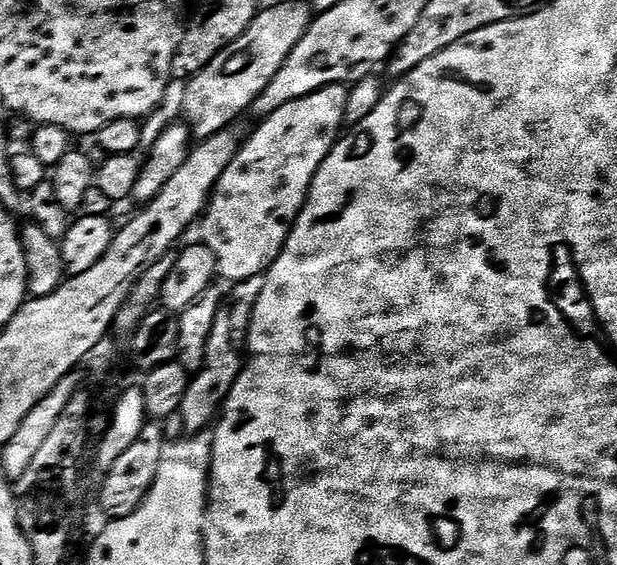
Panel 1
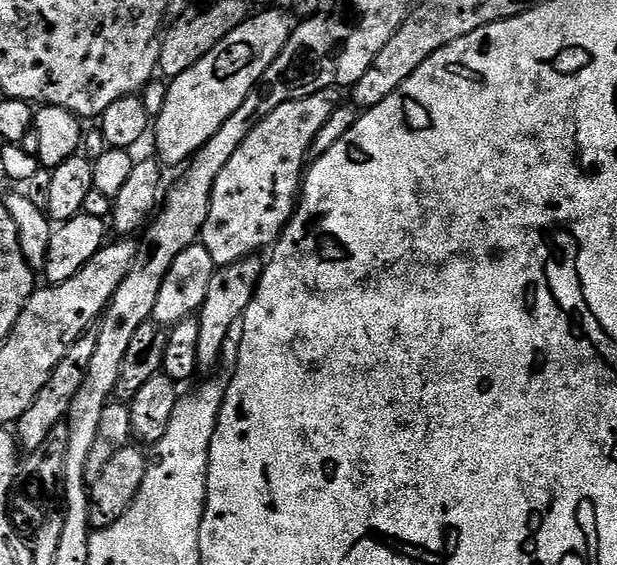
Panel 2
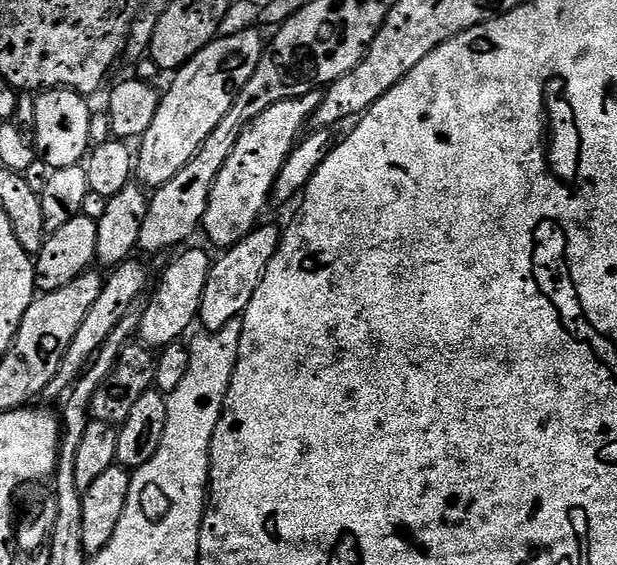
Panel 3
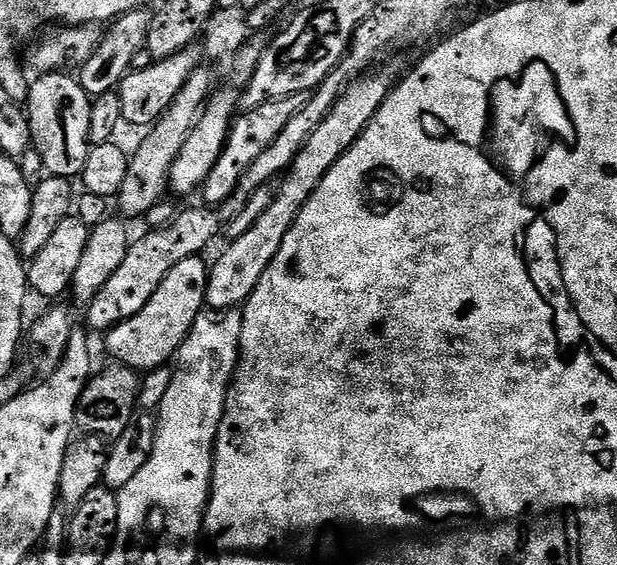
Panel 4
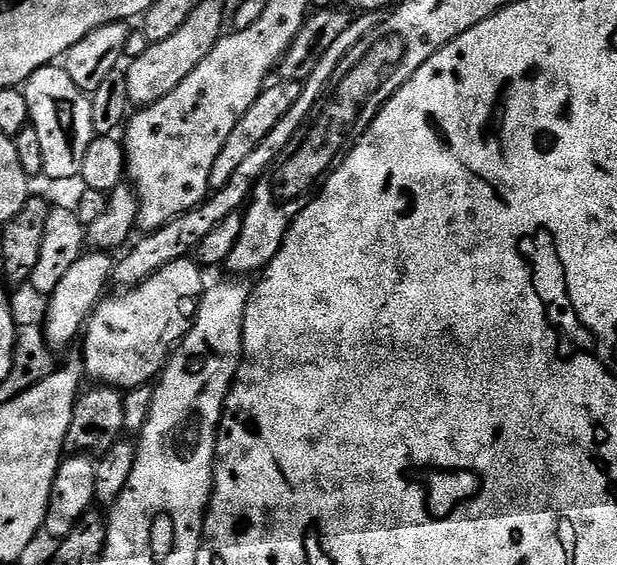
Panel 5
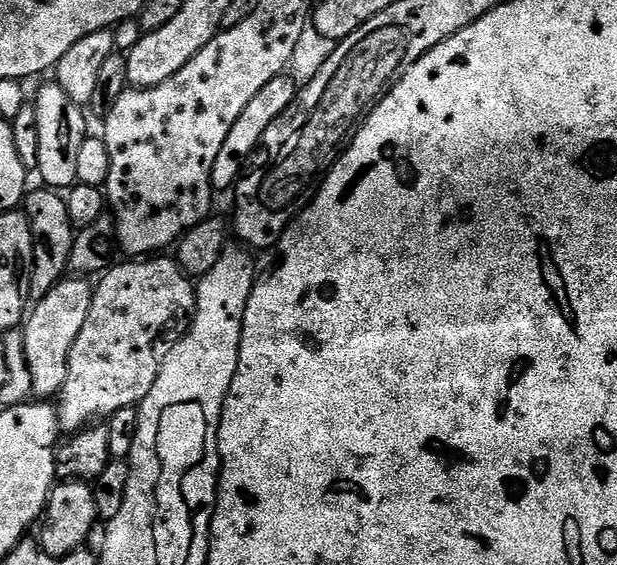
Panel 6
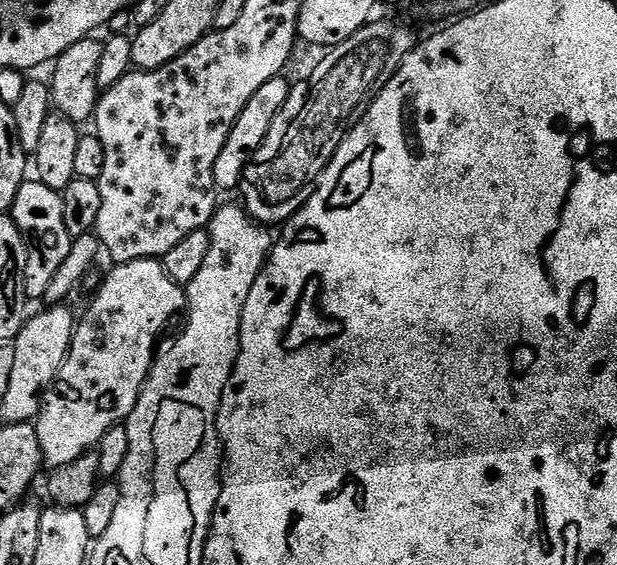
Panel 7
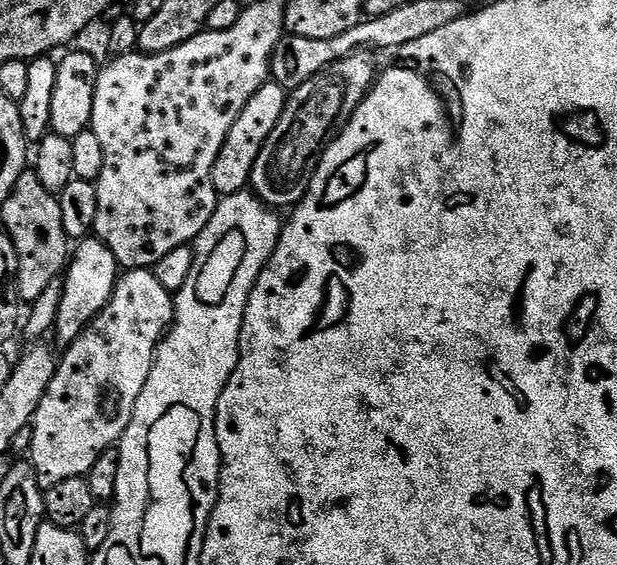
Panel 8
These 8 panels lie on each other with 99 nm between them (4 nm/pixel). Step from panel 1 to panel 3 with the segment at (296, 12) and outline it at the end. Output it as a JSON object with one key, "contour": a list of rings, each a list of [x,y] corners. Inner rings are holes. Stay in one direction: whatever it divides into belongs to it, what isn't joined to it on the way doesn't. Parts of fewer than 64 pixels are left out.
{"contour":[[[252,28],[221,35],[209,42],[193,60],[187,60],[171,77],[172,85],[163,89],[158,111],[150,129],[138,142],[134,160],[134,176],[141,185],[155,190],[170,182],[194,154],[210,138],[214,126],[226,118],[234,98],[250,82],[258,62],[264,57],[266,40]]]}

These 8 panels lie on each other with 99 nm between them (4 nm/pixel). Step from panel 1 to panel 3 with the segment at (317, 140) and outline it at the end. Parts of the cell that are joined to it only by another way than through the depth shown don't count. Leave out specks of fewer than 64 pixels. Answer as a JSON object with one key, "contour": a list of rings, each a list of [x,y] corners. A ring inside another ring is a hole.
{"contour":[[[317,90],[286,102],[274,102],[270,110],[262,110],[262,114],[242,130],[234,151],[230,158],[226,158],[226,166],[222,166],[210,190],[210,202],[202,225],[203,231],[212,232],[208,236],[210,243],[217,244],[220,250],[233,248],[237,240],[246,238],[246,234],[261,223],[260,215],[269,207],[269,196],[279,171],[301,139],[303,128],[309,127],[314,110],[318,110],[323,97],[324,92]],[[216,232],[236,233],[219,236]]]}

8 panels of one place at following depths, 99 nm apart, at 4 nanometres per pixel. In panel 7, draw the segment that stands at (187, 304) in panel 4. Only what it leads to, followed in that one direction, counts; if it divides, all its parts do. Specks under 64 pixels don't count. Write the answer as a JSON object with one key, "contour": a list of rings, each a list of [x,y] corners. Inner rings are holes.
{"contour":[[[159,259],[116,264],[113,269],[101,282],[92,305],[84,312],[84,317],[79,317],[76,330],[72,333],[68,357],[64,360],[60,373],[56,375],[55,382],[45,392],[40,414],[34,421],[44,464],[49,469],[61,468],[74,462],[74,458],[82,458],[82,454],[93,451],[99,445],[106,430],[127,421],[148,380],[148,373],[152,371],[152,351],[156,348],[160,331],[171,322],[172,316],[179,312],[181,315],[186,308],[185,289],[170,278]]]}

